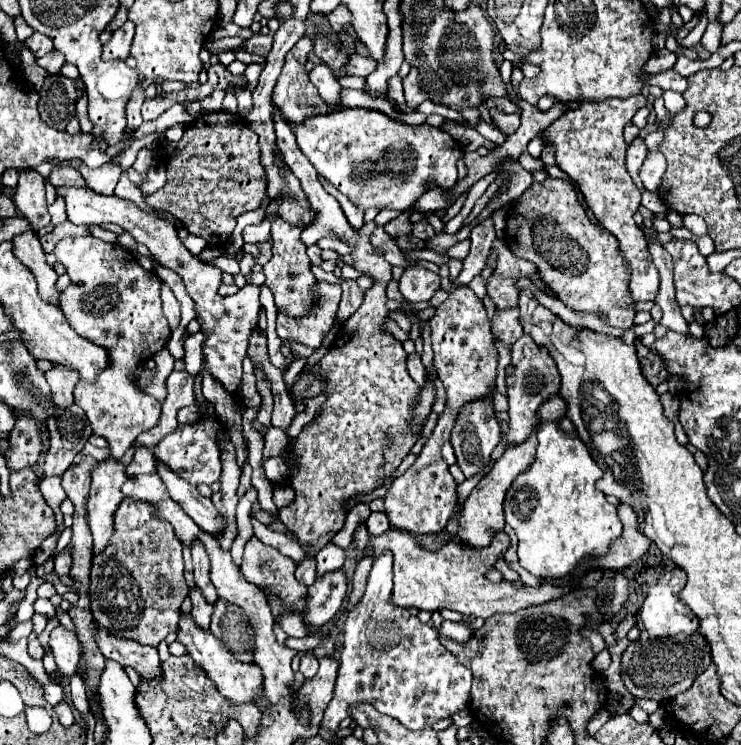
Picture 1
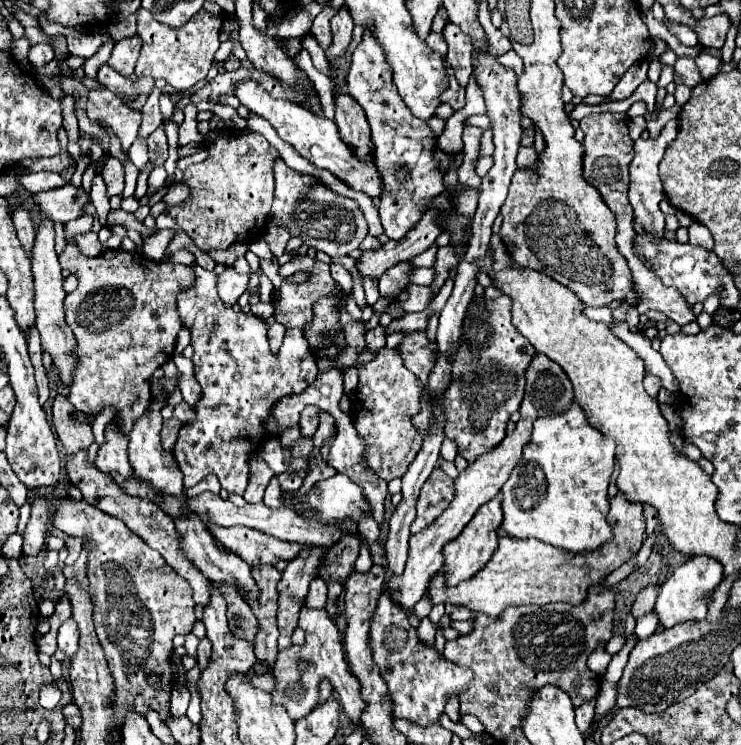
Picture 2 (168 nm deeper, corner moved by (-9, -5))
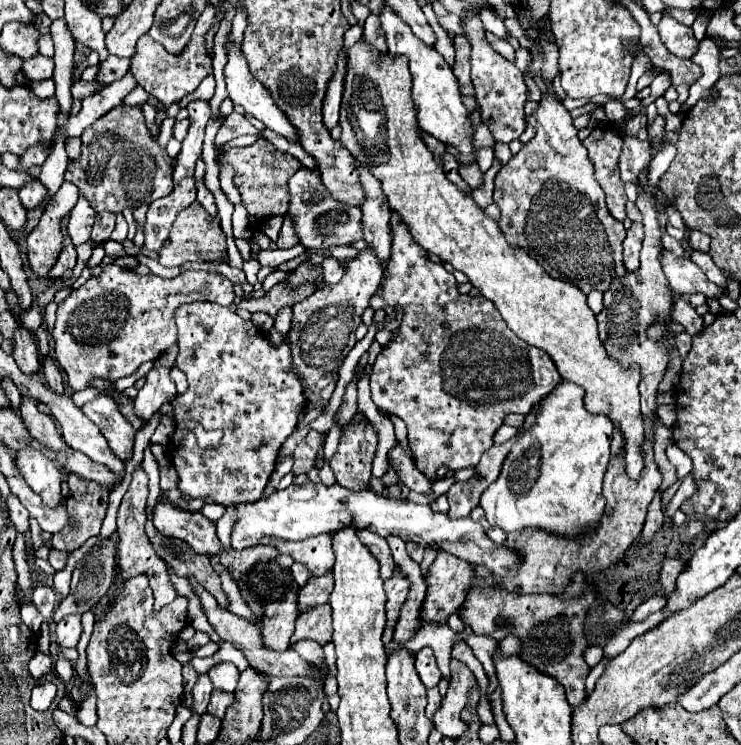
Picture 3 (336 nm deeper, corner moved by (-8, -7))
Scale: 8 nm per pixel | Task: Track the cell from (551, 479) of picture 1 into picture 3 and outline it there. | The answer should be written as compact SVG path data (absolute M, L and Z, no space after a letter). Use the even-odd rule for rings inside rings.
M563 381L561 385L555 387L555 391L551 391L543 401L541 401L541 409L539 409L539 415L537 415L537 423L533 427L529 427L523 437L519 439L517 445L513 445L513 449L509 451L505 463L503 463L503 469L501 469L501 475L499 479L481 495L481 507L485 509L485 517L489 521L491 527L499 527L503 529L505 533L511 533L511 531L519 531L519 529L543 529L547 533L553 533L553 535L577 535L581 531L587 529L587 535L593 535L601 523L601 517L605 513L605 497L601 493L601 487L603 487L603 475L607 471L607 465L609 465L609 443L611 443L611 435L613 435L613 427L611 427L611 421L605 417L605 415L591 415L585 411L583 407L583 395L585 391L579 387L579 385L573 385L573 383L567 383Z

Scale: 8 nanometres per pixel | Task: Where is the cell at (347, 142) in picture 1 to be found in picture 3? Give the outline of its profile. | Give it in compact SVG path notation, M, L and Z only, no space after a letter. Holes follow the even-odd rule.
M227 39L227 45L229 45L229 63L225 65L225 81L227 81L227 93L229 93L231 101L233 101L235 105L241 105L241 107L245 109L245 113L249 113L251 117L259 119L267 129L271 129L271 131L283 135L283 137L285 137L287 141L291 141L291 143L299 143L299 133L297 133L297 129L291 125L291 121L287 119L287 115L277 107L277 103L273 101L271 93L263 87L263 83L257 81L257 79L251 75L251 71L249 71L249 67L247 67L247 61L243 59L243 53L231 43L231 39Z

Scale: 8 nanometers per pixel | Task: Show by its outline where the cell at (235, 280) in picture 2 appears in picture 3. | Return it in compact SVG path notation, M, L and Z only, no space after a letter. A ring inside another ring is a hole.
M107 263L99 277L91 277L59 303L53 329L55 359L67 373L73 391L83 391L97 379L117 381L129 377L145 361L155 361L177 343L173 313L179 305L213 301L229 307L235 301L233 289L235 285L219 273L183 271L173 279L163 279L153 273L139 275L117 263Z

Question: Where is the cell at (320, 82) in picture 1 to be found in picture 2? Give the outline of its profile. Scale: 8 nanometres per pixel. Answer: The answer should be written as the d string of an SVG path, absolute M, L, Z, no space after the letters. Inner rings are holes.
M336 93L336 125L340 137L344 137L346 145L352 145L356 149L356 157L368 157L368 153L374 153L372 145L372 131L366 121L364 109L354 101L354 97L346 93Z

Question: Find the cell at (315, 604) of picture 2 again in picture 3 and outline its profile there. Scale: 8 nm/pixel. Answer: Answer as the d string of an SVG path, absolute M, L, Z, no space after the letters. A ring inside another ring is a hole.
M325 603L301 613L301 617L297 619L297 629L295 629L295 635L291 637L291 643L299 639L313 639L319 645L325 645L332 641L332 634L332 608L329 603Z

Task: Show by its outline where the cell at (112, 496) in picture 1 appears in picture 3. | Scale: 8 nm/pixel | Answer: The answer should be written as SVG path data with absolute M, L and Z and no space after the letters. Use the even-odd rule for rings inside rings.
M99 395L97 399L89 401L81 411L99 427L101 435L107 439L109 449L113 451L115 457L119 457L121 461L129 461L133 457L135 429L121 415L113 397Z

